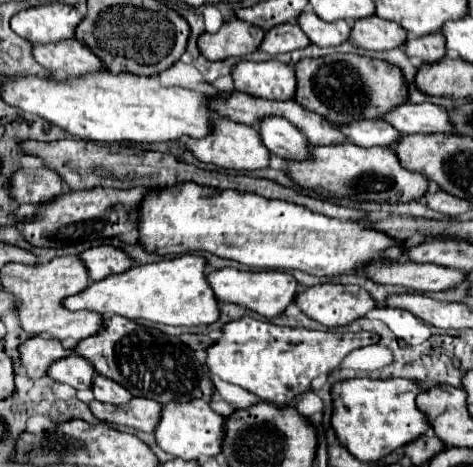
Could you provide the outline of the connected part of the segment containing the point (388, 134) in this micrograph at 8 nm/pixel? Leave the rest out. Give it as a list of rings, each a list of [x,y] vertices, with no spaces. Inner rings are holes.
[[[365,120],[365,122],[351,122],[341,126],[341,132],[347,136],[349,142],[357,146],[391,146],[401,138],[399,130],[393,130],[385,120]]]

